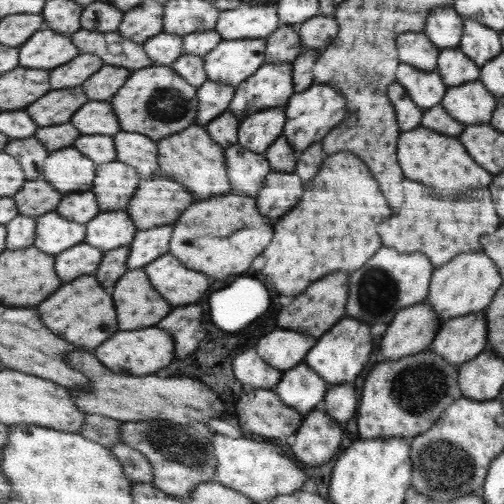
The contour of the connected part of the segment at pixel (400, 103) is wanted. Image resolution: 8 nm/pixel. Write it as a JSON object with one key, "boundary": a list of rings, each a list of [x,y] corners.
{"boundary":[[[397,81],[392,82],[387,88],[387,96],[395,107],[400,129],[406,132],[420,125],[424,110],[412,102],[404,86]]]}

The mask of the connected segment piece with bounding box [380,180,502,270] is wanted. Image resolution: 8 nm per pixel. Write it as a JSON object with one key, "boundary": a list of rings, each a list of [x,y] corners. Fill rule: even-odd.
{"boundary":[[[408,180],[408,186],[404,186],[404,208],[400,208],[400,212],[396,216],[392,216],[392,220],[388,220],[388,224],[384,222],[384,228],[380,228],[380,236],[384,236],[384,246],[400,248],[400,252],[422,252],[431,259],[436,270],[464,252],[482,251],[483,237],[492,235],[502,223],[502,218],[496,210],[491,192],[487,188],[486,190],[472,190],[472,192],[468,192],[468,196],[470,198],[466,202],[438,200],[438,197],[430,196],[430,188]]]}

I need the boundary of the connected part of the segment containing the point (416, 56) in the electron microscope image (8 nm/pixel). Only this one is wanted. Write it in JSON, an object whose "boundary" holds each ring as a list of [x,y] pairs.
{"boundary":[[[406,32],[400,36],[400,60],[410,64],[416,70],[424,72],[436,71],[438,67],[440,48],[428,40],[422,32]]]}

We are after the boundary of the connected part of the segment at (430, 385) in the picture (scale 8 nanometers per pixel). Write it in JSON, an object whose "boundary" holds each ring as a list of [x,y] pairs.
{"boundary":[[[424,350],[420,356],[388,360],[370,370],[362,386],[353,424],[358,426],[360,440],[368,438],[410,438],[431,430],[443,412],[464,396],[459,388],[459,366],[448,364],[442,356]]]}

